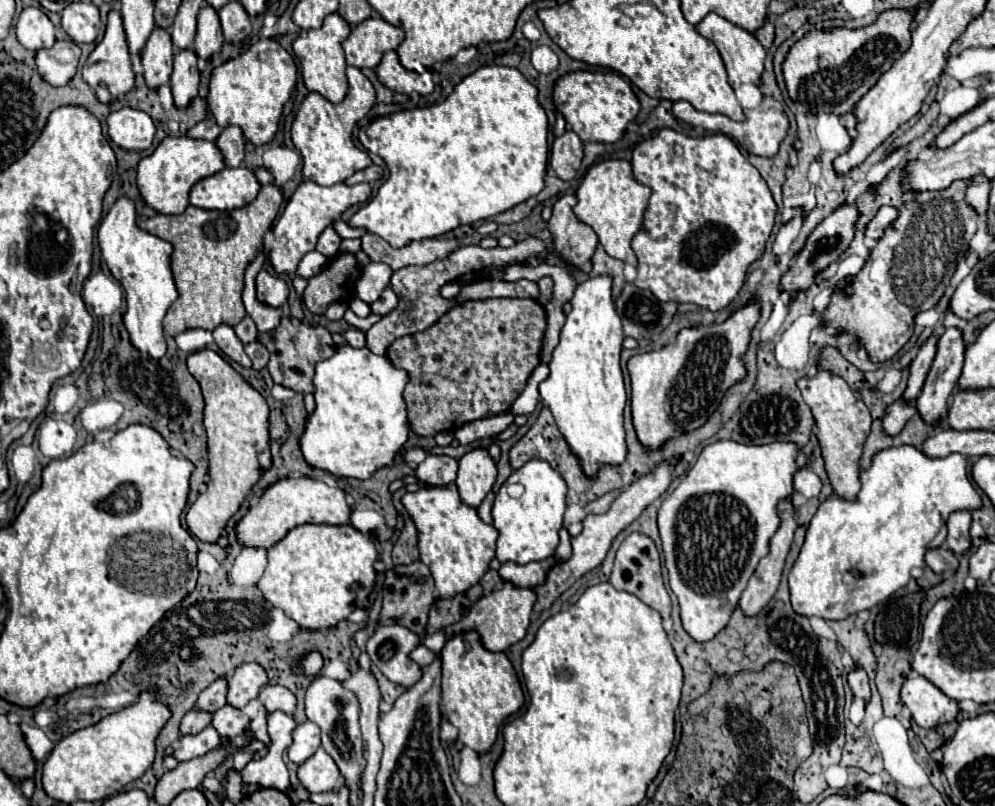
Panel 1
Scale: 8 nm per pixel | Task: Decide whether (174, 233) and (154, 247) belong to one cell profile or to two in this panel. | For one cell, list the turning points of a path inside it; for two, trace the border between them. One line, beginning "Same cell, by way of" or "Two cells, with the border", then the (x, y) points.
Two cells, with the border (141, 222), (141, 229), (165, 241), (169, 241), (174, 247), (171, 269), (179, 292), (179, 298), (169, 307), (163, 321), (163, 327)

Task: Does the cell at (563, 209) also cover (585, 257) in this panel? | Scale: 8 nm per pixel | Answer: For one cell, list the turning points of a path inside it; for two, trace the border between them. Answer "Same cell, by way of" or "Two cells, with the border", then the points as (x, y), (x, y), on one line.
Same cell, by way of (572, 224), (585, 256)

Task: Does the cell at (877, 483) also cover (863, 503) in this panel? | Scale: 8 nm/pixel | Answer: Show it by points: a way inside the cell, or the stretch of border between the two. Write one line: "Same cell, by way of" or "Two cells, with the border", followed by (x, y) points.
Same cell, by way of (870, 493)

